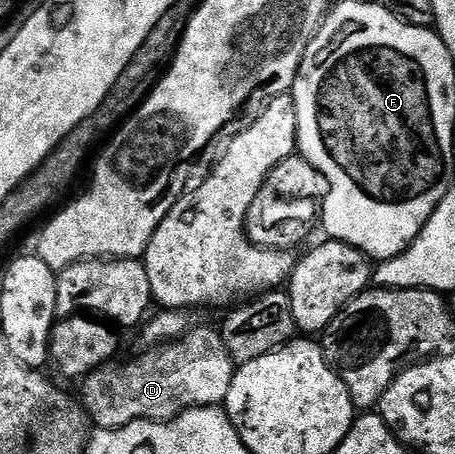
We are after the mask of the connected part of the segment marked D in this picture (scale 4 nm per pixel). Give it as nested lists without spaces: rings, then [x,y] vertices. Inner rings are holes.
[[[192,327],[180,340],[152,347],[144,356],[139,356],[128,368],[104,366],[96,369],[82,381],[82,407],[89,413],[89,420],[96,429],[124,428],[134,420],[176,420],[182,412],[191,408],[214,408],[222,405],[229,394],[229,386],[237,367],[225,346],[222,335],[211,328]]]

